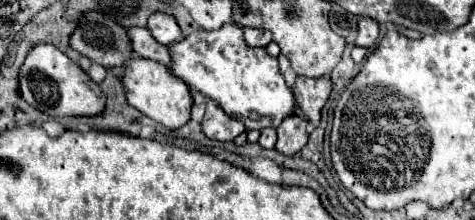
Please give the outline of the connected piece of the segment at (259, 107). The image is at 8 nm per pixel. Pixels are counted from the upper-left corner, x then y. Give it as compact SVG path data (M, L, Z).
M223 25L215 31L197 31L183 41L169 45L171 73L197 89L207 99L215 101L231 119L241 121L247 129L279 127L293 113L293 93L285 85L275 57L269 57L263 47L249 47L243 31L237 25Z

